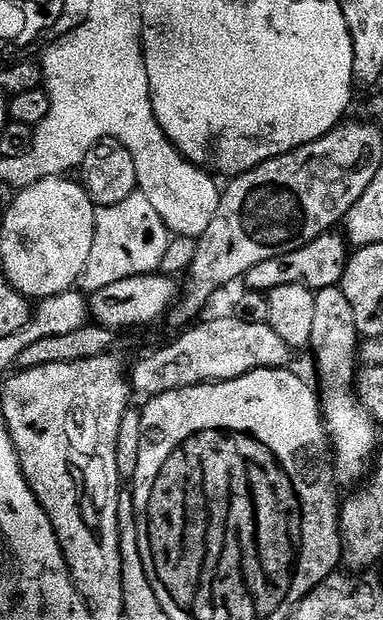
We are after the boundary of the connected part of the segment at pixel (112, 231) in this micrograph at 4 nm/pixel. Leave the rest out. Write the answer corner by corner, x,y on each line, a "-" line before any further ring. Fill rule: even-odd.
140,190
123,198
123,202
115,206
98,207
95,242
91,242
91,258
87,258
87,266
79,281
80,291
92,294
107,290
107,286
123,282
125,278
154,275
169,252
169,240
169,227

